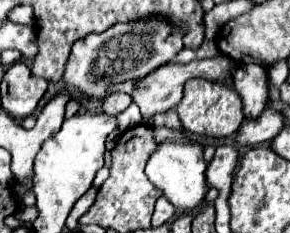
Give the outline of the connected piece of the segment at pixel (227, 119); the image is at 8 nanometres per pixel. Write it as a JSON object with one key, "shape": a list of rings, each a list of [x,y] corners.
{"shape":[[[191,79],[185,85],[183,99],[177,105],[177,113],[179,113],[181,125],[185,127],[185,131],[189,131],[193,135],[221,139],[221,137],[233,135],[239,129],[239,125],[243,123],[243,101],[241,101],[241,95],[229,83]]]}

